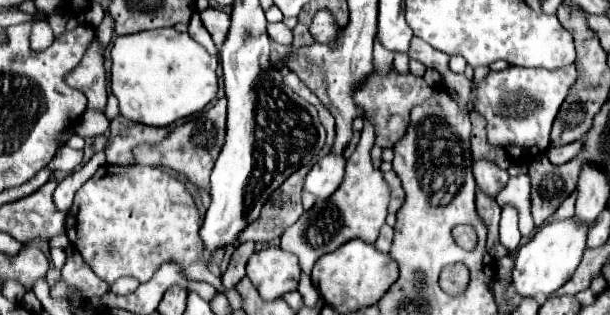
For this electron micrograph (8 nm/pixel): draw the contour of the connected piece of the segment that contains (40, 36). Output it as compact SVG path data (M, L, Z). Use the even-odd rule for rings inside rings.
M47 21L33 23L33 33L31 33L31 47L33 51L43 51L53 43L53 31Z

